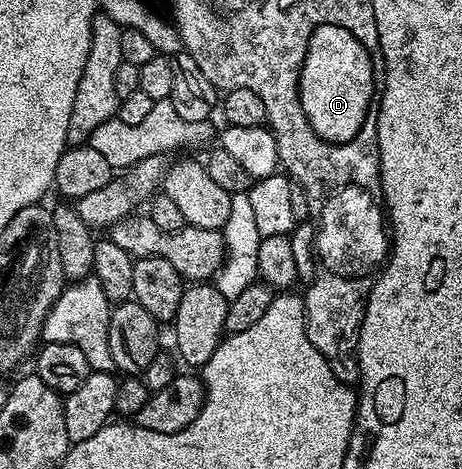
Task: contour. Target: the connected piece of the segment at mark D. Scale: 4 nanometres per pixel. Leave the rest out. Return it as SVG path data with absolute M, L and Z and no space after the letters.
M321 29L313 39L307 67L303 67L303 103L315 129L327 139L349 139L357 131L363 113L381 106L367 105L367 99L378 95L369 93L371 89L385 89L379 35L347 35L339 29Z

